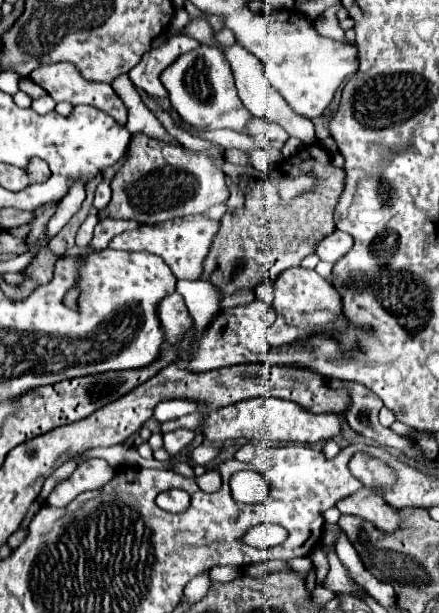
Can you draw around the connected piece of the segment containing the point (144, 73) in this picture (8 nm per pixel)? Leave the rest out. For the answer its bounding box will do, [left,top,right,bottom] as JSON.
[129,35,199,97]

